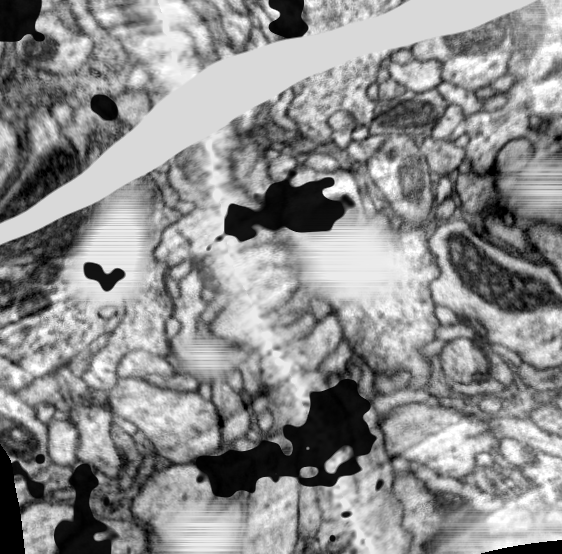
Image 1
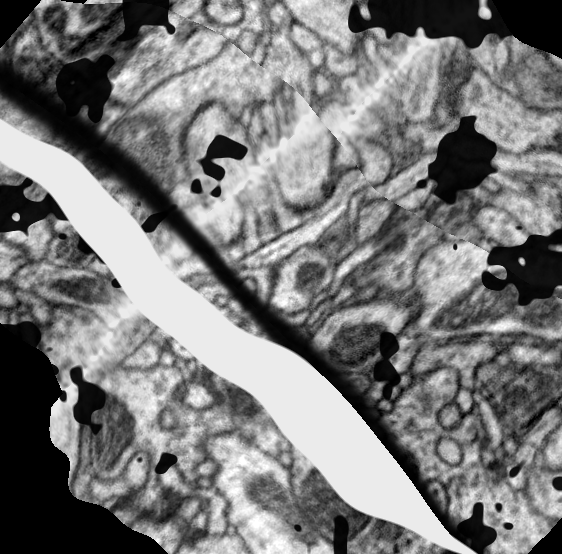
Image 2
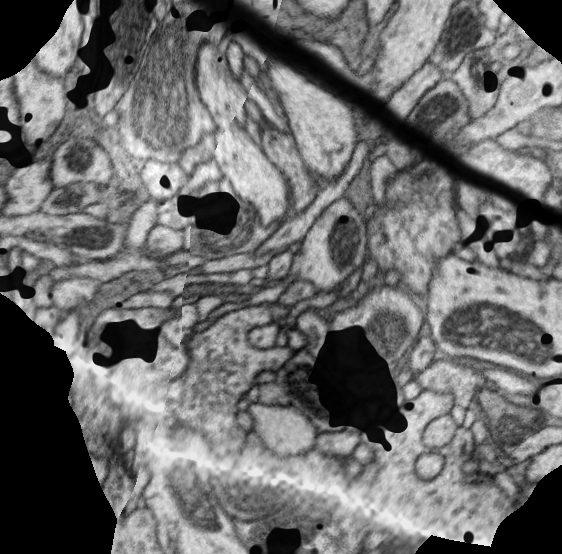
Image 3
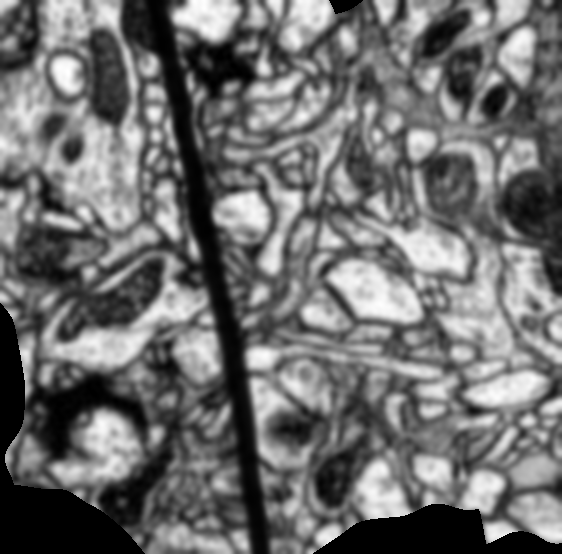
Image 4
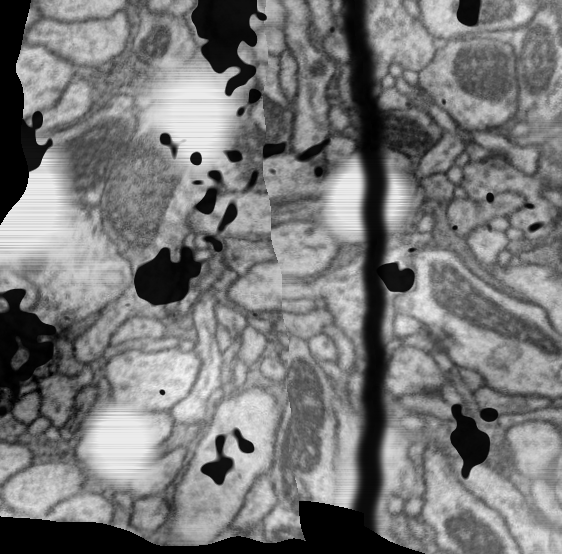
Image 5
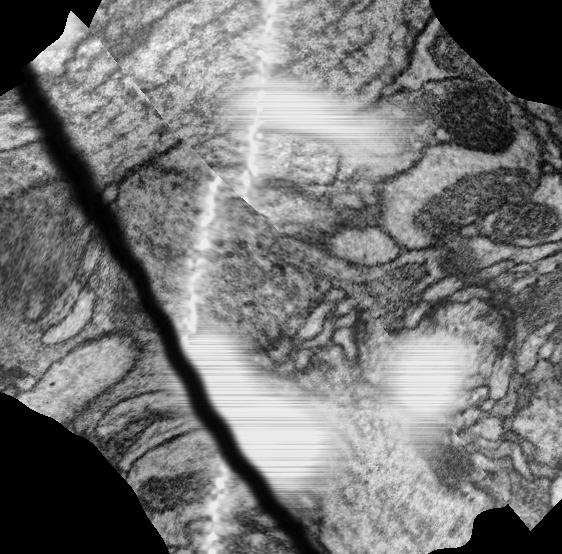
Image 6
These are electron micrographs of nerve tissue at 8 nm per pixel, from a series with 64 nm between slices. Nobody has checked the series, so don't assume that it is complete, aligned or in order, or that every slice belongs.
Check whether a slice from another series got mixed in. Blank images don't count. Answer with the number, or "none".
6

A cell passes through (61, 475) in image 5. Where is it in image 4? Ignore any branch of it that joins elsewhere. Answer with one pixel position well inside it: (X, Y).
(546, 517)

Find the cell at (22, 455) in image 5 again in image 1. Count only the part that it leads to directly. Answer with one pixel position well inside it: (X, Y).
(30, 542)

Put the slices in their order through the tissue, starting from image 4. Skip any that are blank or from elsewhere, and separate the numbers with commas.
4, 2, 3, 1, 5

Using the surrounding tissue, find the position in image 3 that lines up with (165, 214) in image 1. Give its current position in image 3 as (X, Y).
(202, 118)

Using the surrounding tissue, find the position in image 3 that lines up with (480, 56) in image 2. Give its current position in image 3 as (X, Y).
(465, 102)

